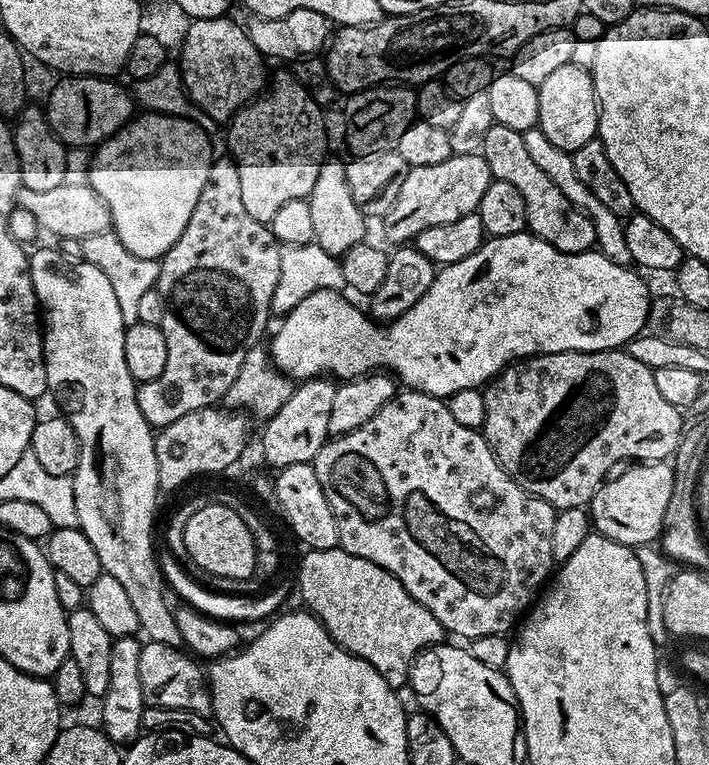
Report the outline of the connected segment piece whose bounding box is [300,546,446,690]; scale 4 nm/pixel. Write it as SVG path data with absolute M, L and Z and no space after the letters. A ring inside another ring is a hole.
M327 548L326 550L312 550L308 557L300 564L300 596L308 600L307 607L314 610L314 615L322 627L328 631L330 638L334 638L336 644L342 645L350 654L370 662L386 678L391 688L400 690L410 680L410 665L417 656L426 648L441 643L446 633L443 626L417 602L402 586L394 574L382 570L374 562L366 558L358 558L345 552L343 548Z

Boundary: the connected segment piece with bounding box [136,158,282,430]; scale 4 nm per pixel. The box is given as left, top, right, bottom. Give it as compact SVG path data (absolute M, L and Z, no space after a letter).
M231 158L213 159L210 166L210 178L206 178L206 186L202 186L198 206L194 206L194 214L190 214L190 222L186 222L186 230L182 230L182 238L178 238L178 242L174 242L174 246L170 246L170 250L160 260L158 287L162 298L166 298L166 318L162 325L166 334L166 370L162 370L162 374L158 374L158 378L139 385L136 390L138 410L142 410L146 422L151 424L153 429L159 430L170 426L170 422L178 422L178 418L186 418L186 414L194 414L194 410L219 405L223 401L224 395L230 390L230 386L234 386L234 378L238 378L238 370L242 370L242 362L246 362L246 354L250 354L253 346L261 343L269 331L268 318L270 319L272 311L275 288L278 286L281 247L281 244L274 238L271 227L254 219L247 212L246 205L242 203L242 185L238 178L238 166L235 162Z

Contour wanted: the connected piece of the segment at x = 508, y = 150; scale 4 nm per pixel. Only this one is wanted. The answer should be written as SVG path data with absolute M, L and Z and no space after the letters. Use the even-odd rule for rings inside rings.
M492 124L490 130L486 131L482 155L495 179L510 182L510 186L516 187L518 194L522 194L526 202L527 231L533 236L542 238L542 242L550 242L554 250L562 250L566 254L591 252L596 248L594 222L590 222L585 212L572 205L570 198L566 198L566 194L562 194L562 190L550 182L547 174L538 170L537 164L530 159L521 133L510 130L510 126Z

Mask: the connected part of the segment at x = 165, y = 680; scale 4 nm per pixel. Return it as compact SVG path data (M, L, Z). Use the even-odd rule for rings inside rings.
M148 642L143 645L142 658L138 658L138 674L142 682L145 705L153 708L173 708L191 712L201 718L207 717L212 711L212 692L208 689L205 669L199 668L195 664L197 661L187 651L184 653L179 652L180 650L171 644Z

